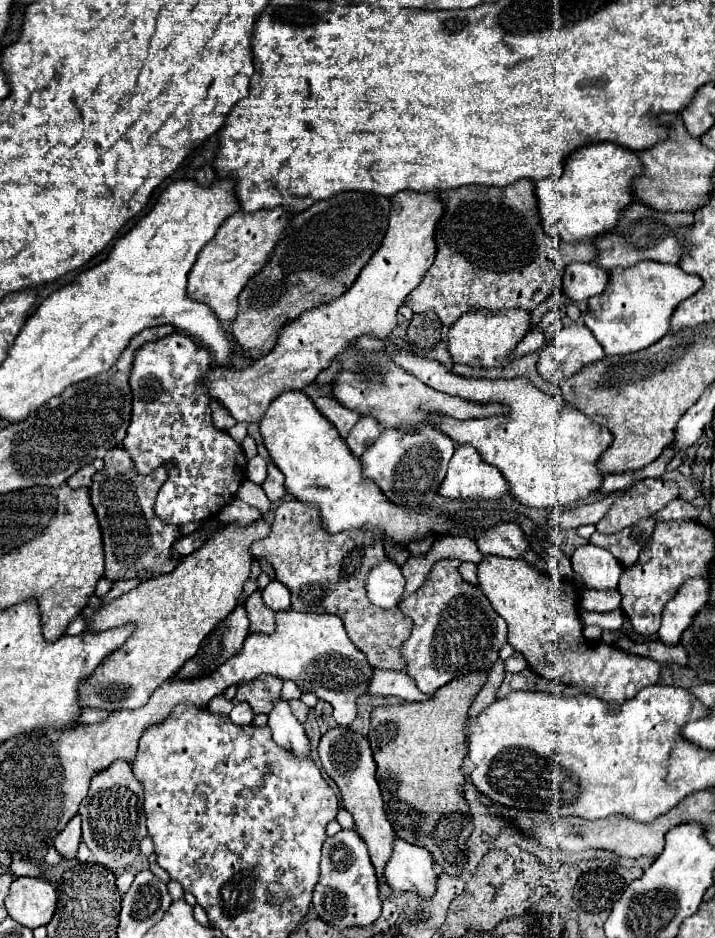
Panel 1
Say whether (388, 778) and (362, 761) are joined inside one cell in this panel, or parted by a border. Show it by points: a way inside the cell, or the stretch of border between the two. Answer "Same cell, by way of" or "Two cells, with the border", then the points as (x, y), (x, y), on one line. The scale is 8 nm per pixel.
Two cells, with the border (368, 737), (376, 762), (376, 777), (380, 786), (384, 809), (389, 822), (393, 825), (396, 839)

